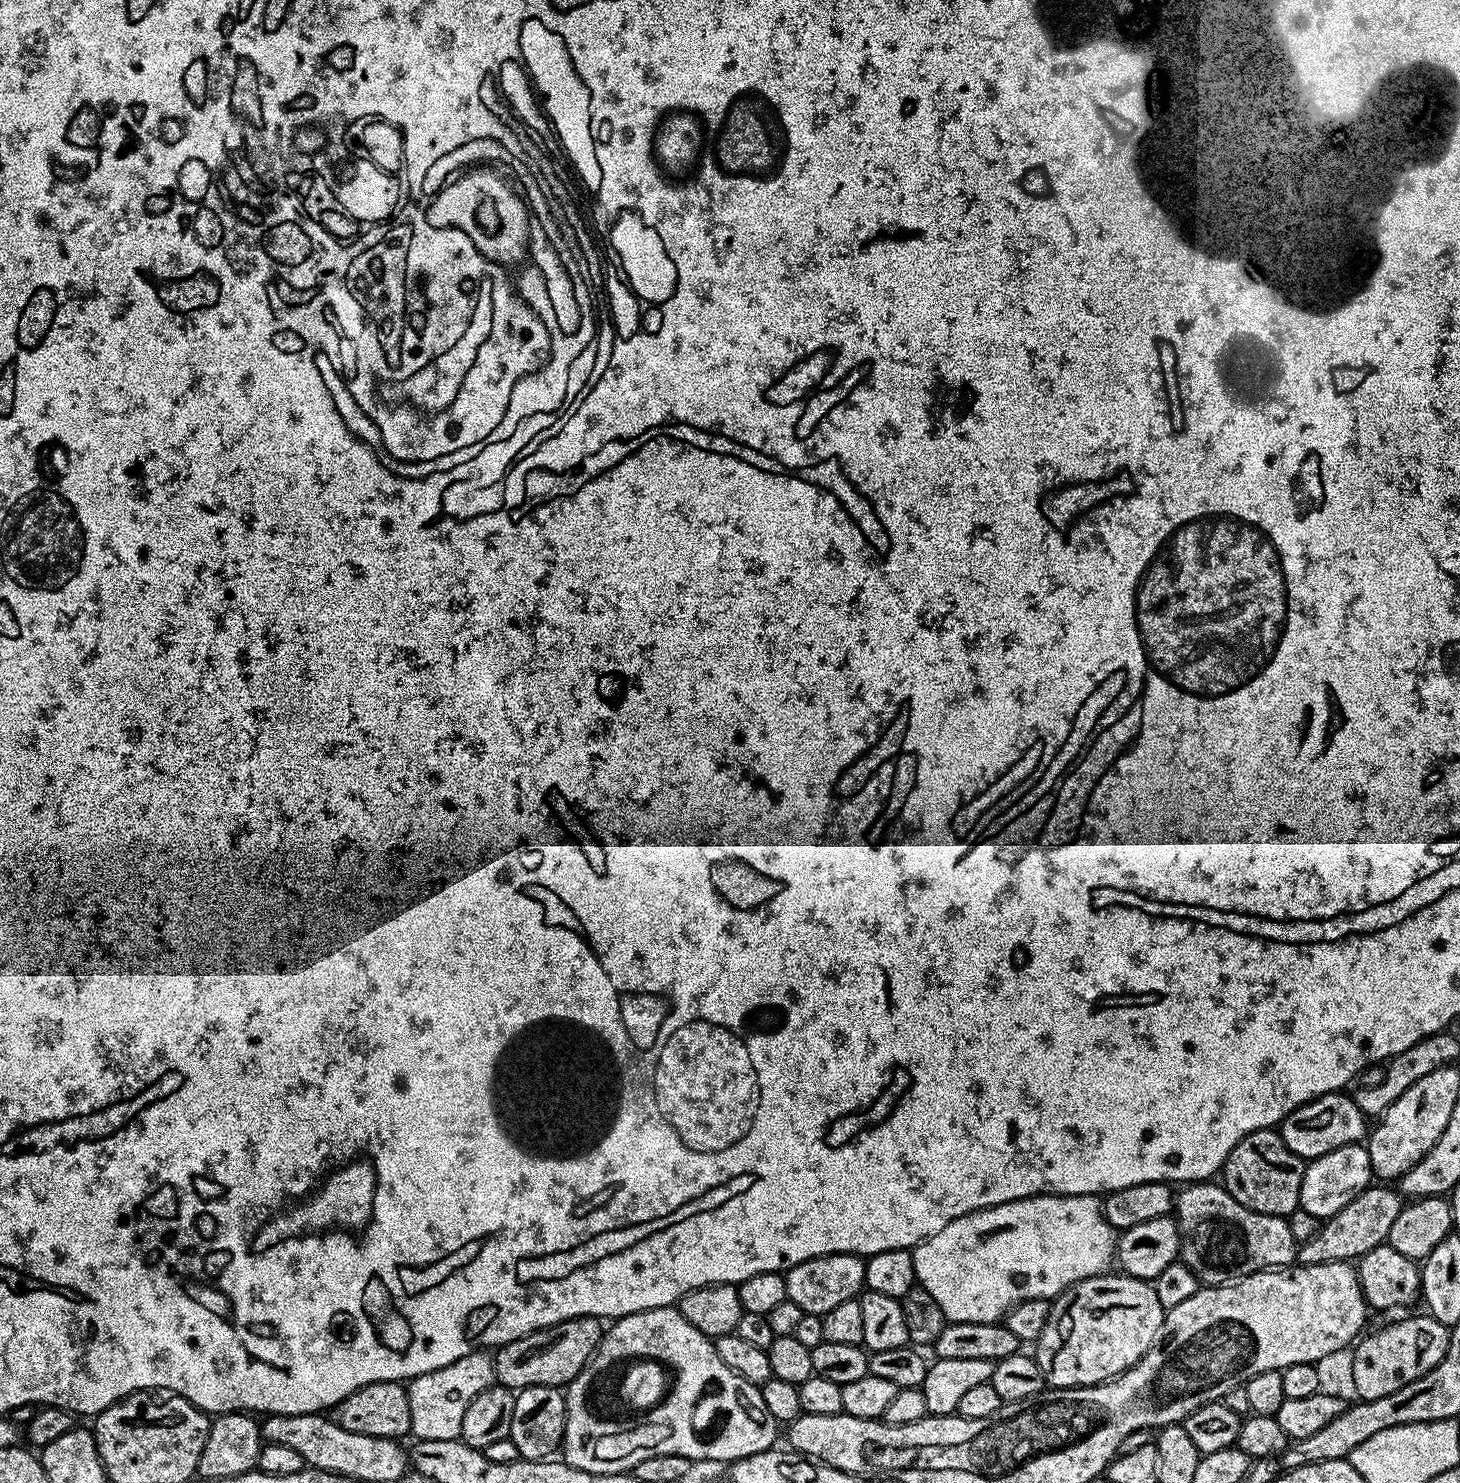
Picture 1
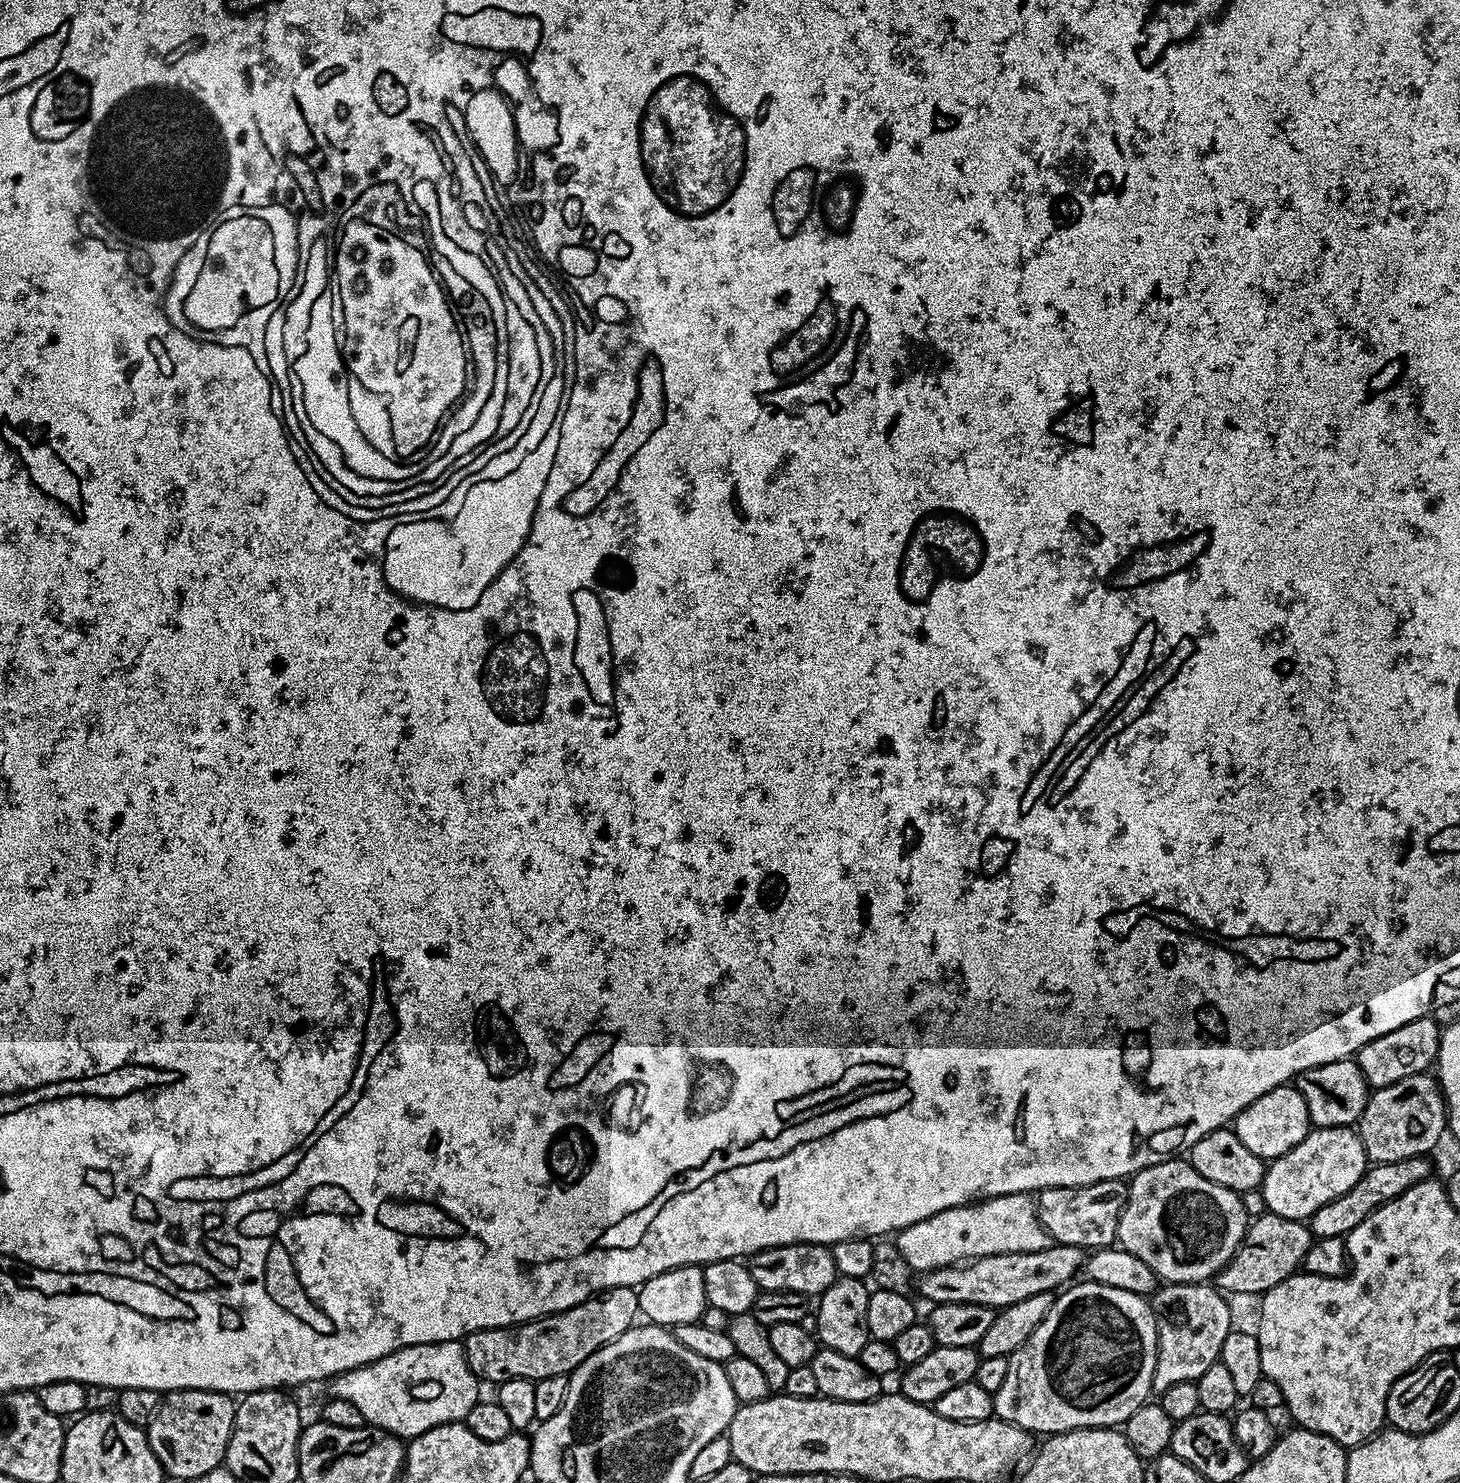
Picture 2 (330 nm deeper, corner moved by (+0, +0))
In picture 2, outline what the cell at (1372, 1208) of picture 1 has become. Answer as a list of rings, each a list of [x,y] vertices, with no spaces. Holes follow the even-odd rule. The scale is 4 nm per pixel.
[[[1273,1212],[1255,1217],[1242,1238],[1238,1250],[1230,1258],[1218,1277],[1218,1284],[1225,1293],[1237,1292],[1240,1296],[1256,1296],[1268,1292],[1278,1282],[1297,1275],[1310,1250],[1314,1237],[1307,1223],[1282,1218]]]

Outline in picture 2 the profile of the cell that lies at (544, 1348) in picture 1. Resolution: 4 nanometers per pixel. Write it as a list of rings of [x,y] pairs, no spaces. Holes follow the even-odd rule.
[[[605,1288],[603,1292],[594,1292],[566,1310],[539,1316],[537,1320],[525,1320],[511,1328],[483,1328],[471,1332],[462,1341],[464,1357],[477,1381],[489,1380],[492,1386],[499,1386],[511,1376],[533,1382],[568,1376],[582,1366],[590,1354],[614,1342],[614,1338],[622,1338],[622,1334],[637,1323],[640,1315],[640,1294],[636,1288]]]

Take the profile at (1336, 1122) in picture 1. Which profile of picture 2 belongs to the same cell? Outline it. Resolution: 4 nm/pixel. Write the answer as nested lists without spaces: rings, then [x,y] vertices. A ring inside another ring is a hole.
[[[1291,1083],[1281,1084],[1280,1087],[1262,1094],[1246,1110],[1242,1110],[1234,1121],[1234,1130],[1238,1138],[1253,1154],[1258,1154],[1265,1162],[1277,1160],[1282,1154],[1294,1150],[1298,1142],[1305,1140],[1313,1127],[1310,1114],[1306,1110],[1306,1102],[1302,1094]]]

